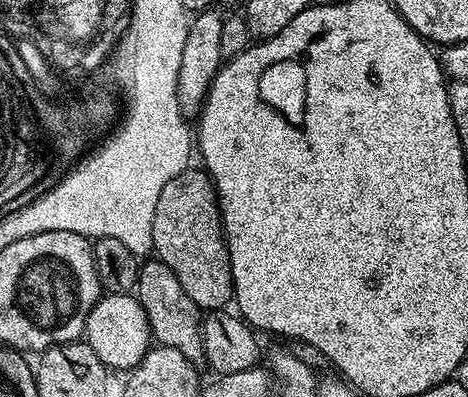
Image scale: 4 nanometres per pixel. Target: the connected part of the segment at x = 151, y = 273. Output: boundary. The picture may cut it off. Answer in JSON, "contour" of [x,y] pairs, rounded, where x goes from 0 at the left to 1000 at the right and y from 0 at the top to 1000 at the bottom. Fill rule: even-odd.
{"contour":[[[321,650],[297,673],[291,743],[299,771],[308,771],[308,791],[321,814],[327,854],[344,874],[385,882],[393,902],[417,912],[434,904],[425,778],[419,761],[410,761],[410,751],[393,741],[393,720],[385,720],[376,690],[368,690],[368,680],[350,657]]]}

